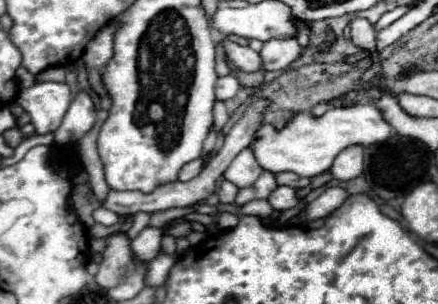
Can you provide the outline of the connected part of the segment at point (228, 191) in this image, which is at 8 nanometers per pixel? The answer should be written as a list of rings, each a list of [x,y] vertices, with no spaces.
[[[222,181],[220,189],[218,189],[220,203],[234,203],[236,195],[238,195],[238,187],[234,183],[230,183],[230,181]]]

